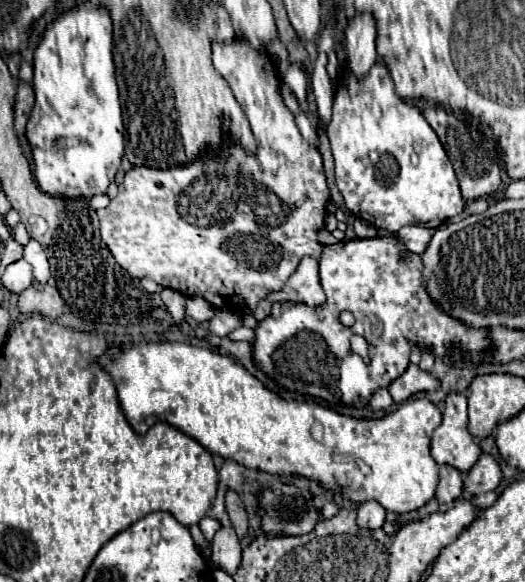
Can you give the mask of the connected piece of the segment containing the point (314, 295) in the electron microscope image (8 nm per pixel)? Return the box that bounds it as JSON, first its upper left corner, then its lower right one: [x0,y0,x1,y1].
[253,256,325,322]

